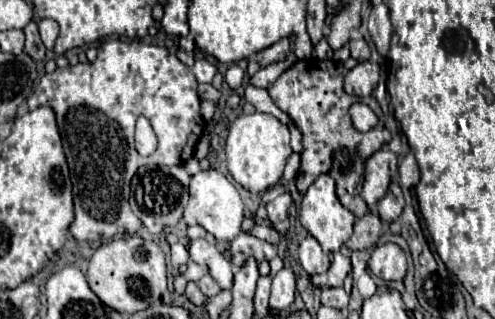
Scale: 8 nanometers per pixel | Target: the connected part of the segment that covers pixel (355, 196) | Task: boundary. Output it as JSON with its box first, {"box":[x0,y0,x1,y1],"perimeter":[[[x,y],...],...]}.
{"box":[268,59,390,217],"perimeter":[[[304,59],[296,61],[288,71],[284,71],[284,75],[280,75],[280,79],[272,87],[268,87],[268,93],[272,101],[284,113],[288,113],[294,125],[302,131],[304,151],[302,165],[296,177],[298,191],[304,195],[320,173],[328,173],[336,181],[336,193],[342,205],[356,217],[362,217],[368,211],[364,199],[360,197],[364,161],[368,155],[376,153],[384,143],[390,141],[390,131],[384,127],[384,115],[374,97],[366,97],[364,103],[378,115],[378,125],[368,133],[360,133],[354,129],[348,115],[354,99],[350,99],[343,91],[344,75],[346,67],[338,61]]]}

